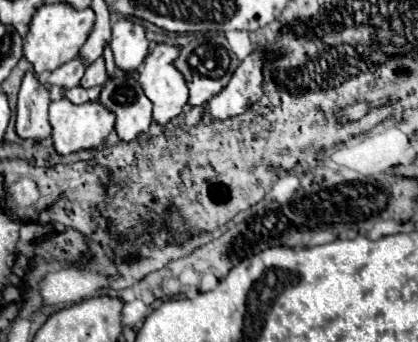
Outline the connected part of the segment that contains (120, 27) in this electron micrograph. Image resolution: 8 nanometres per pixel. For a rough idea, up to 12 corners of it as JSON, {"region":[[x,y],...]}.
{"region":[[121,17],[113,25],[111,49],[125,73],[147,57],[145,27]]}

